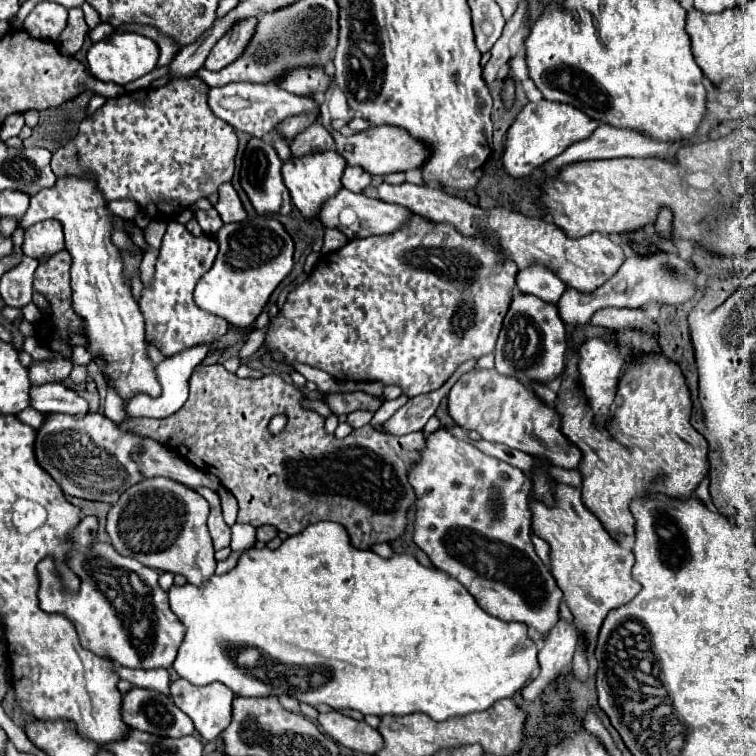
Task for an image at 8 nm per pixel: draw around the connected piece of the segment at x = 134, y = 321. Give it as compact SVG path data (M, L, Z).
M60 177L58 185L52 189L40 191L30 199L30 207L22 219L22 227L30 227L32 223L44 221L44 219L56 219L64 227L66 235L66 249L72 255L72 307L78 311L78 315L86 321L86 337L88 337L88 349L92 355L104 355L108 359L108 375L122 395L122 399L128 399L136 393L152 393L160 395L160 383L154 375L154 365L146 357L146 337L144 337L144 319L138 309L138 303L132 299L130 287L122 279L122 261L118 255L118 249L110 243L112 233L112 213L106 209L106 201L102 199L102 193L96 189L92 179L78 179L78 177Z

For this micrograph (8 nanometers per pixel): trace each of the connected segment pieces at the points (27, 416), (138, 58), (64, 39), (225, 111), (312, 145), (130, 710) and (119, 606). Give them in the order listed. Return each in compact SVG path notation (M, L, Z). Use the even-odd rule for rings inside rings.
M30 407L30 409L22 411L22 415L18 415L18 419L20 419L22 423L32 425L34 429L40 429L40 427L46 423L48 415L50 415L50 413L40 413L40 411L36 411L36 409L32 409L32 407Z
M112 33L110 37L94 43L86 55L90 67L88 71L100 81L114 81L116 85L126 85L150 73L152 69L156 69L158 57L160 57L160 47L152 39L138 33Z
M70 9L68 11L68 25L66 29L62 31L62 35L58 37L58 49L64 53L64 55L74 55L80 47L82 47L82 41L84 41L84 35L88 33L88 25L84 21L84 15L82 15L82 9Z
M228 83L224 87L214 87L208 91L208 105L216 117L230 123L234 129L250 133L252 137L262 137L280 125L286 117L316 113L320 115L320 107L312 97L294 95L278 85L258 85L258 83Z
M312 123L306 131L302 131L302 135L298 135L298 139L294 139L290 149L294 155L312 155L318 151L334 149L334 139L320 123Z
M132 687L122 697L124 719L132 729L164 735L164 737L186 737L194 735L194 723L182 713L168 695Z
M96 541L92 547L76 547L68 563L80 575L80 593L66 593L54 569L54 561L46 557L38 565L40 573L40 607L48 613L62 613L72 619L80 645L96 655L110 657L130 669L172 667L178 647L186 635L182 621L168 605L168 593L158 585L158 573L132 557L122 557L110 543Z

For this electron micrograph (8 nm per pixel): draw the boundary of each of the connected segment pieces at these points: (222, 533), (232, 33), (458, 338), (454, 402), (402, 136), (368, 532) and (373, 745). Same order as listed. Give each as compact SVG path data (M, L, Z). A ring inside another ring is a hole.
M206 487L196 489L208 503L210 503L210 515L208 515L208 531L214 543L214 549L222 549L230 545L230 527L222 519L222 507L220 507L220 497L216 491L210 491Z
M244 17L244 19L236 21L222 35L222 39L218 39L218 43L212 47L212 51L210 51L210 55L204 63L204 69L220 71L228 63L232 63L242 53L242 47L246 47L246 43L250 41L250 35L254 33L254 27L256 27L256 19Z
M414 215L414 219L396 233L382 235L382 237L374 235L374 237L364 237L364 239L352 239L340 251L322 257L316 263L310 277L302 285L298 285L294 291L288 293L288 299L284 307L280 309L280 313L274 319L270 319L262 345L268 351L282 353L284 359L290 363L306 363L310 367L322 369L328 375L332 375L336 381L382 381L384 385L398 385L404 391L404 395L412 399L416 395L440 389L464 361L480 359L482 355L488 355L494 351L506 307L510 305L510 291L514 287L516 273L518 269L514 267L514 263L502 257L498 249L494 249L494 245L486 247L486 243L478 243L478 239L464 239L450 225L442 225L442 223L436 225L434 221L420 219L418 215Z
M472 369L464 373L448 393L448 411L462 429L474 429L486 441L504 443L512 449L542 457L550 461L550 465L576 469L582 459L580 449L562 435L560 415L534 397L518 379L498 375L496 369Z
M368 127L366 131L354 133L350 137L342 133L332 133L336 139L336 153L346 159L348 165L358 165L372 175L388 175L396 171L418 169L426 159L426 147L422 147L416 139L410 139L406 131L400 127Z
M198 365L196 369L194 369L194 375L190 377L190 397L188 397L188 401L178 409L178 413L174 413L174 415L170 415L170 417L164 417L164 419L124 419L122 423L120 423L120 429L122 431L128 431L128 433L136 433L136 435L142 435L142 437L150 437L150 439L154 439L154 441L158 441L158 443L162 443L162 445L166 445L166 447L172 447L174 451L178 451L184 459L188 459L190 463L194 463L196 467L200 467L202 471L206 471L206 473L212 473L212 475L218 475L220 477L220 481L222 481L222 485L230 491L238 502L238 523L250 523L250 525L256 525L256 527L260 527L260 525L272 525L272 527L276 527L278 531L282 531L282 533L286 533L286 535L296 535L296 533L300 533L304 527L308 527L308 525L312 525L312 523L318 523L318 521L336 521L336 523L340 523L340 525L344 525L344 529L348 531L348 535L350 535L350 541L352 541L352 545L354 547L358 547L358 549L370 549L372 545L376 545L376 543L384 543L384 541L394 541L394 539L400 539L402 535L404 535L404 529L406 529L406 513L408 513L408 509L416 503L416 493L414 493L414 489L412 489L412 485L408 483L408 471L412 469L412 465L416 463L416 461L420 461L420 453L422 453L422 449L426 447L426 437L424 437L424 433L422 431L418 431L418 433L408 433L408 435L402 435L402 437L398 437L398 435L390 435L390 433L380 433L380 431L376 431L374 427L370 427L370 425L364 425L364 427L360 427L360 429L354 429L346 439L338 439L338 437L334 437L334 435L330 435L330 433L326 433L326 429L324 429L324 417L322 415L318 415L316 411L312 411L312 409L306 409L304 405L302 405L302 401L304 401L306 397L304 397L304 393L300 391L300 389L296 389L294 385L290 385L290 383L286 383L280 375L276 375L276 373L270 373L270 375L264 375L264 377L260 377L260 379L254 379L254 377L246 377L246 379L240 379L236 373L230 373L230 371L226 371L222 365ZM280 413L284 413L284 415L288 415L288 425L286 425L286 431L282 431L280 435L270 435L270 431L268 431L268 423L270 423L270 419L274 417L274 415L280 415ZM295 487L330 487L330 495L322 495L322 499L312 499L311 495L308 494L303 489L298 489Z
M330 711L318 717L322 729L338 743L352 751L376 755L384 747L384 739L378 729L372 729L366 721L356 721L338 711Z

